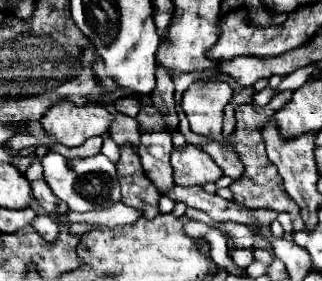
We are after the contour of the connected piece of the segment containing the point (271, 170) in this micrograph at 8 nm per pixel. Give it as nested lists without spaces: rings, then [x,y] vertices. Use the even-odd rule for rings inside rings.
[[[286,90],[279,93],[278,96],[272,98],[272,102],[268,106],[262,106],[262,108],[250,106],[250,104],[236,108],[238,124],[236,124],[236,132],[230,136],[230,140],[232,140],[234,150],[238,152],[246,170],[244,170],[242,178],[238,178],[230,184],[230,190],[234,192],[234,202],[248,206],[248,208],[270,208],[270,210],[276,210],[276,212],[286,212],[286,214],[292,216],[294,230],[302,230],[304,222],[300,220],[300,212],[296,210],[296,202],[292,202],[292,198],[288,198],[288,194],[284,194],[280,174],[278,174],[276,166],[272,166],[272,162],[268,162],[266,144],[264,144],[264,138],[262,138],[264,124],[268,124],[270,118],[276,114],[276,110],[280,110],[284,104],[291,100],[293,92],[294,90]],[[262,204],[270,204],[270,206],[262,206]]]

